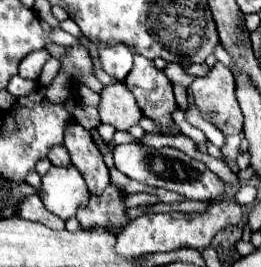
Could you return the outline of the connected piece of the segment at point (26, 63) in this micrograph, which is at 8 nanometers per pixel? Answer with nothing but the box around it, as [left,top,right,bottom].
[18,49,50,79]

